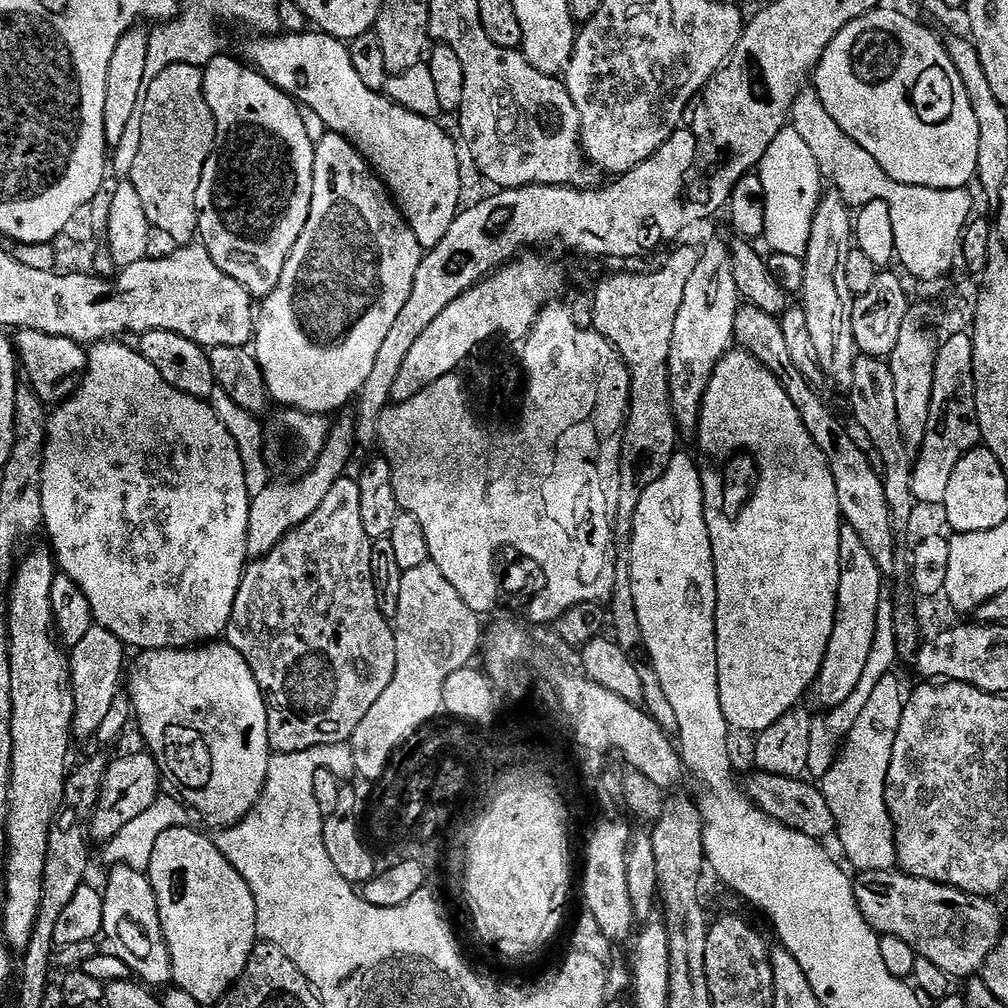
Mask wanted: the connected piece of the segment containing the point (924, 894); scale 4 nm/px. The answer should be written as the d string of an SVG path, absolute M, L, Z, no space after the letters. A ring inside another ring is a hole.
M896 870L860 872L852 889L866 922L877 934L897 936L902 942L910 942L919 959L938 966L938 970L950 978L975 977L1000 946L1000 937L1006 929L995 899Z

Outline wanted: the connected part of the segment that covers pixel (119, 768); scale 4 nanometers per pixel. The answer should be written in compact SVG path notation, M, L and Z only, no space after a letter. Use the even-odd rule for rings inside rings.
M147 751L132 752L129 756L113 759L108 766L96 813L92 816L91 839L107 842L114 838L114 834L118 834L118 830L122 830L122 826L127 826L133 818L138 818L138 814L150 810L156 797L161 795L160 780L162 781L162 773L159 763Z

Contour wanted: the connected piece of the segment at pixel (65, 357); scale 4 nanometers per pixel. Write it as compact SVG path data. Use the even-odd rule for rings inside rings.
M21 328L14 336L14 351L22 365L27 383L38 394L45 406L59 406L80 387L88 371L88 354L85 345L70 338L46 334L42 330Z

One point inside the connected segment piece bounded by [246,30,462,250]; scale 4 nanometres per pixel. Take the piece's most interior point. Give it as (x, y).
(414, 158)

